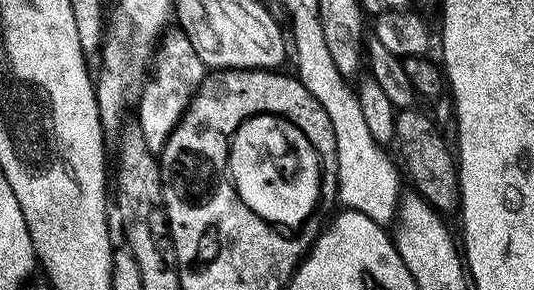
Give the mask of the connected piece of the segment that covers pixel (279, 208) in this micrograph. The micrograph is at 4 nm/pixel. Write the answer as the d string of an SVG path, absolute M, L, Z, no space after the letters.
M254 114L233 132L227 153L227 172L237 196L257 216L276 228L303 222L319 202L321 159L305 132L277 114Z

